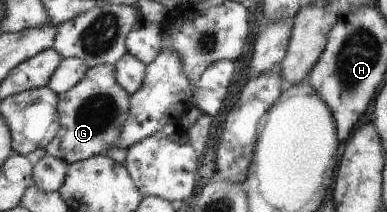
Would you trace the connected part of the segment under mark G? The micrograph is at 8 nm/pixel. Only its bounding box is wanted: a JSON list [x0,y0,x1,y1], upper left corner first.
[47,65,132,165]

